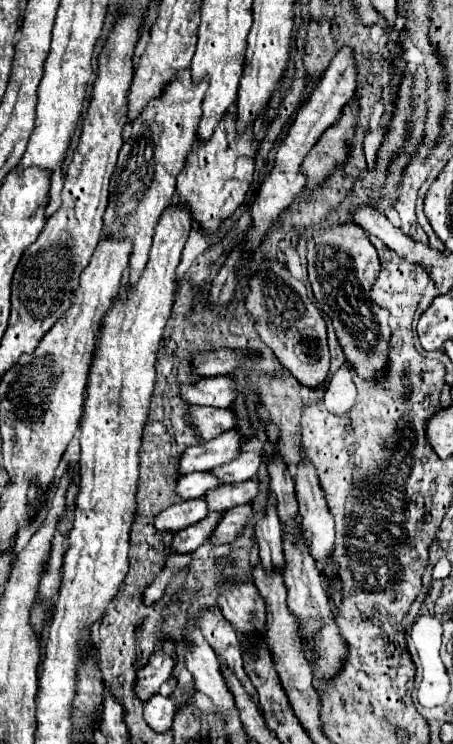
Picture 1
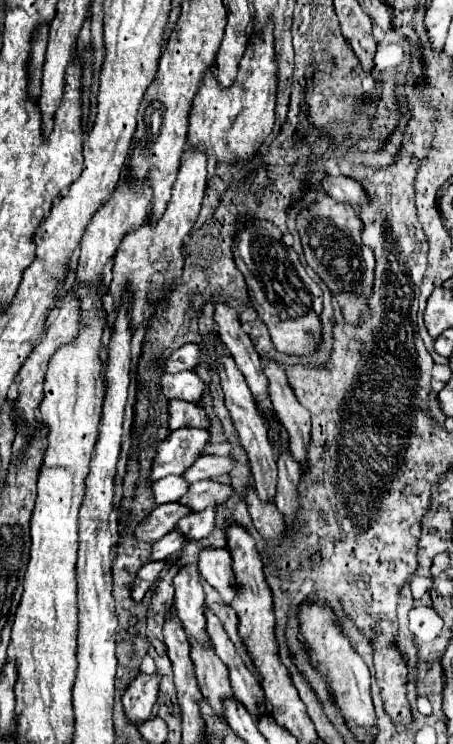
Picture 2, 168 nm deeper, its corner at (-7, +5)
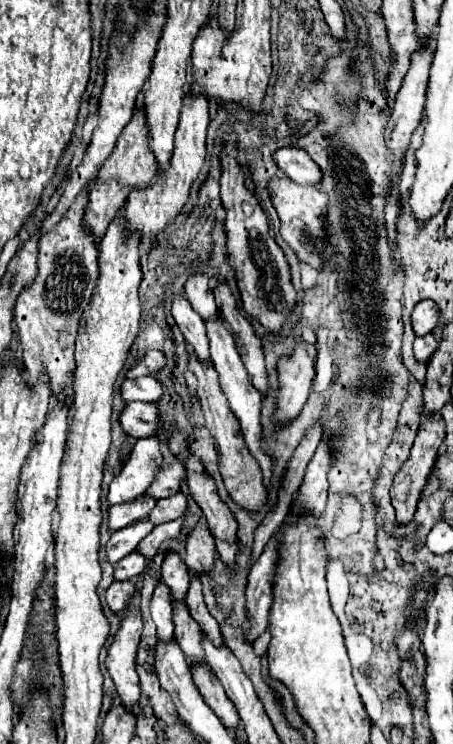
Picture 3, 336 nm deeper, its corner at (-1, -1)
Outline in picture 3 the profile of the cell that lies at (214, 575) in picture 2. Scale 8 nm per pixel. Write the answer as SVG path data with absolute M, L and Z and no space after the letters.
M197 525L189 537L187 537L187 555L185 555L185 563L191 571L197 571L197 575L201 573L201 569L209 569L213 567L213 555L215 555L215 541L213 535L209 533L207 527Z

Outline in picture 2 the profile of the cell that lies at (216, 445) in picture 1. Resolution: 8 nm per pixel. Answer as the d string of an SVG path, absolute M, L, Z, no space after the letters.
M183 427L169 433L167 441L159 443L151 479L163 479L167 475L183 475L209 445L211 433L207 429Z

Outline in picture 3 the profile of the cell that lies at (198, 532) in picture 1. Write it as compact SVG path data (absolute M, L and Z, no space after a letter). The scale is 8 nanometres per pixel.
M133 551L115 565L113 577L115 577L115 581L129 581L129 579L141 575L143 569L145 569L145 557L141 553Z

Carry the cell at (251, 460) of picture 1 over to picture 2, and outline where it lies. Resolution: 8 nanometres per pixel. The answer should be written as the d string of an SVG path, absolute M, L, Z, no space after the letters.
M203 455L199 457L199 461L195 461L195 465L191 465L191 469L187 469L187 473L183 473L183 477L189 483L195 481L203 481L203 479L215 479L221 475L229 475L231 469L237 465L235 457L217 457L217 455Z

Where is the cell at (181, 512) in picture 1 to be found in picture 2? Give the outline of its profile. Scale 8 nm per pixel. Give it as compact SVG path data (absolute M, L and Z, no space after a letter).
M181 503L157 505L149 513L149 517L135 529L135 537L141 541L155 543L155 541L159 541L159 537L173 531L175 525L179 523L179 519L183 519L187 513L191 513L191 509Z

